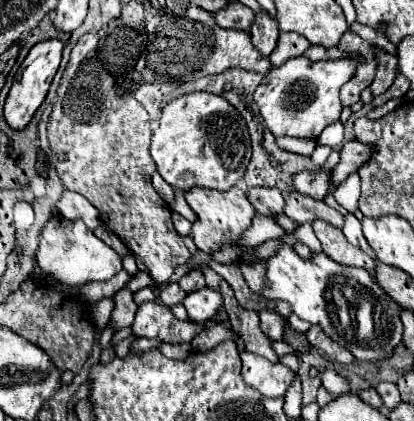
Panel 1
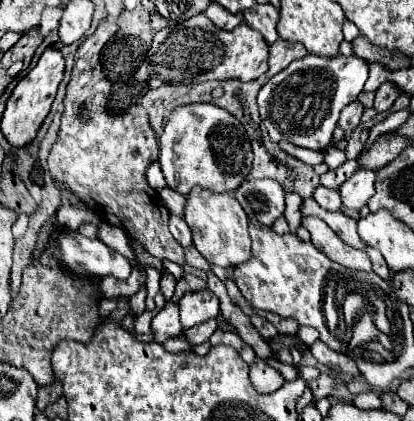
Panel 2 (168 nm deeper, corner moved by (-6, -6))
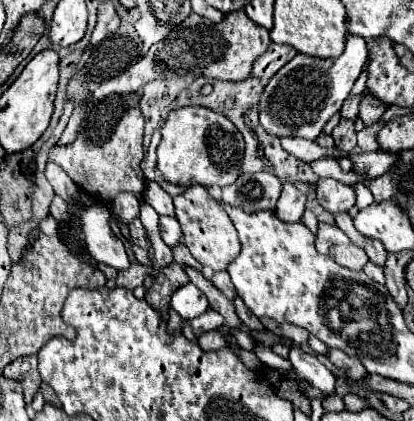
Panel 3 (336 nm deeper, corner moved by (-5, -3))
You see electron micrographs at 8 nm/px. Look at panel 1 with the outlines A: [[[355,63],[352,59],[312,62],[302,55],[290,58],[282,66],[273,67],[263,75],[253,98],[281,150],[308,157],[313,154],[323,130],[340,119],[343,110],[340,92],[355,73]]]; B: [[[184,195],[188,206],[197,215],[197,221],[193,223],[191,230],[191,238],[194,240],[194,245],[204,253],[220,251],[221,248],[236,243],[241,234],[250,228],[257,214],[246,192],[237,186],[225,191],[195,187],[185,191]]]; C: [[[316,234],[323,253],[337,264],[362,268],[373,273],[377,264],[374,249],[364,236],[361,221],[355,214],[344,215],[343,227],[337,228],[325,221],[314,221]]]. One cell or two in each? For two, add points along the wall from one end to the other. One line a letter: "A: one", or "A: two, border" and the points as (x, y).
A: two, border (275, 137), (294, 136), (316, 140)
B: one
C: two, border (341, 228), (341, 232), (351, 243), (366, 251), (375, 260)

